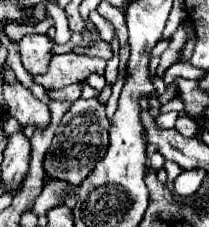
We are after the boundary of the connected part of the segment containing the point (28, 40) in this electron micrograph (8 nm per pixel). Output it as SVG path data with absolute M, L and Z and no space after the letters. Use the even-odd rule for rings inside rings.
M25 35L19 41L23 67L31 75L45 75L53 59L53 45L55 43L49 39L49 35Z

